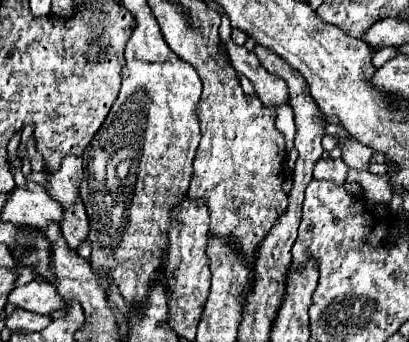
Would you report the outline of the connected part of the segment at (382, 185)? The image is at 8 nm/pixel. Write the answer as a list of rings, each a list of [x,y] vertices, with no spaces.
[[[349,170],[347,176],[349,182],[359,182],[365,188],[365,196],[373,202],[373,204],[387,204],[393,198],[393,188],[389,186],[389,172],[383,176],[371,174],[371,172],[357,172],[357,170]]]

